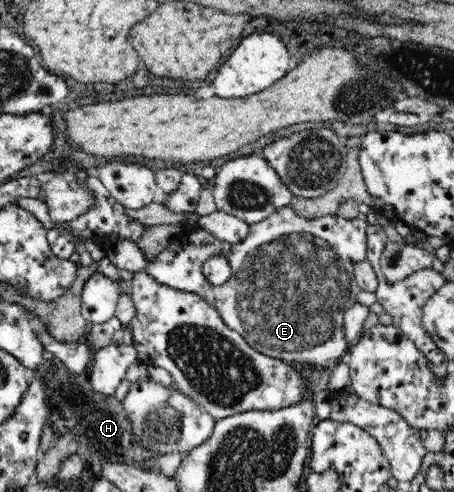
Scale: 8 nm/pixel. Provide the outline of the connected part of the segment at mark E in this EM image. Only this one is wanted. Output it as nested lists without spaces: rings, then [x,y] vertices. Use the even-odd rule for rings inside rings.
[[[289,203],[279,207],[269,218],[250,225],[249,234],[237,244],[217,240],[201,229],[183,227],[171,236],[167,248],[155,260],[145,260],[138,245],[128,240],[117,242],[106,255],[119,270],[132,273],[147,270],[157,282],[205,297],[221,313],[227,326],[245,336],[249,346],[257,352],[288,365],[307,366],[319,377],[326,378],[337,364],[345,361],[353,343],[345,337],[344,312],[358,302],[358,294],[363,289],[354,276],[354,266],[357,262],[367,261],[368,226],[363,217],[353,220],[345,220],[337,214],[312,219],[301,217]],[[215,256],[224,256],[232,271],[231,279],[221,286],[209,284],[202,274],[204,262]]]

